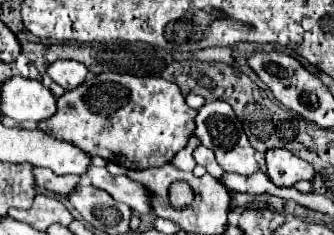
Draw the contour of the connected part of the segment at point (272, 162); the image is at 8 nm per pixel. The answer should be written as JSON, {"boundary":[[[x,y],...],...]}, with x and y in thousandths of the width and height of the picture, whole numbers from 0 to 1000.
{"boundary":[[[850,630],[802,638],[796,647],[796,706],[802,706],[802,749],[832,791],[874,791],[892,766],[940,757],[934,706]]]}

